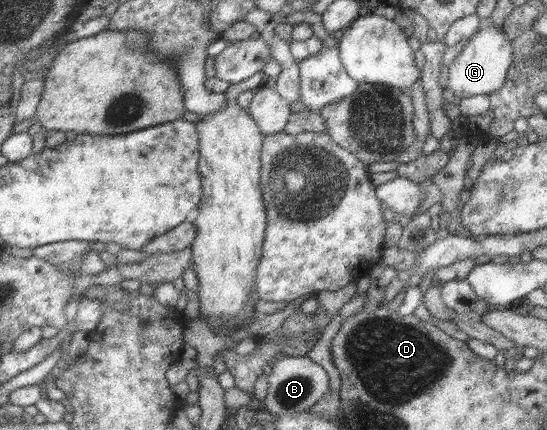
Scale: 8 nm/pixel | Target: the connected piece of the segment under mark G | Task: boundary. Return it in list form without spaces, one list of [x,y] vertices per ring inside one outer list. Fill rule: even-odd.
[[[489,24],[474,36],[471,36],[456,58],[448,66],[448,83],[450,90],[459,99],[477,94],[488,94],[504,85],[508,65],[512,62],[512,44],[500,26]]]

